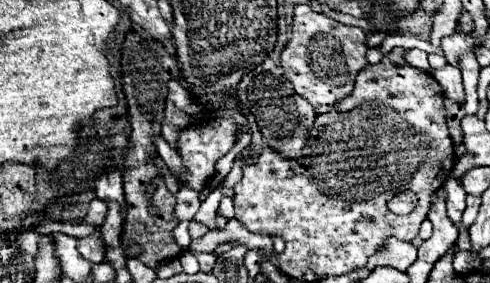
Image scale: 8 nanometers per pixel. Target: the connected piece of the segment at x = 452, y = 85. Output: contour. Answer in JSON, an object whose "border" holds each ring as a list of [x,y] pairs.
{"border":[[[446,65],[444,69],[440,71],[432,71],[432,77],[442,85],[444,89],[444,95],[452,101],[464,101],[464,87],[462,87],[462,75],[460,75],[460,69],[452,67],[452,65]]]}

